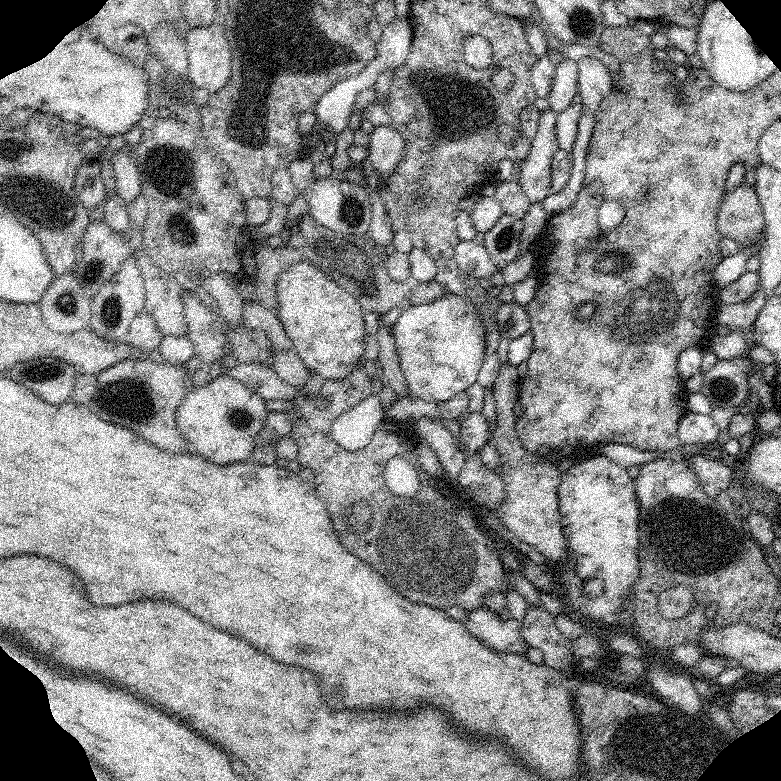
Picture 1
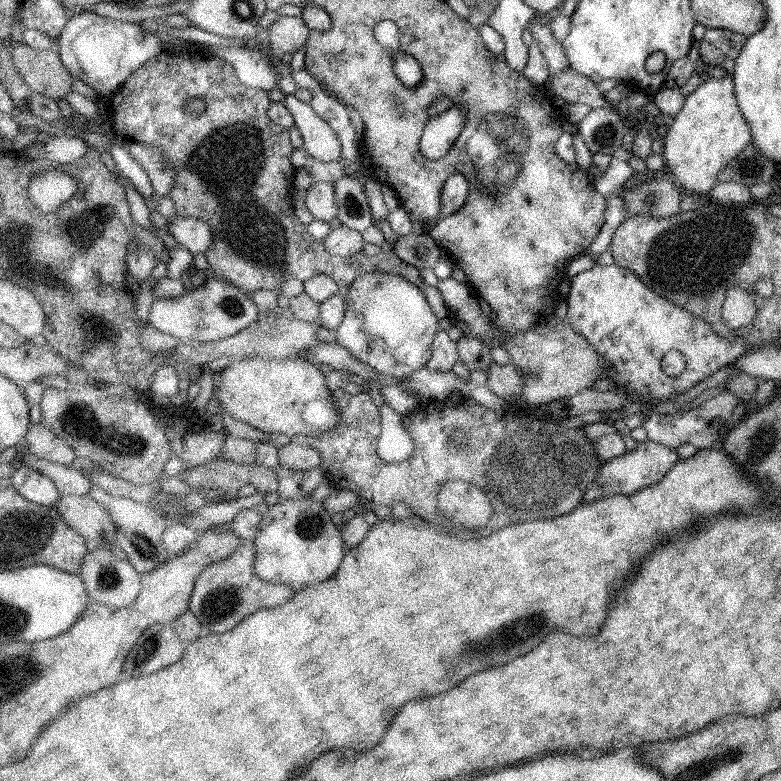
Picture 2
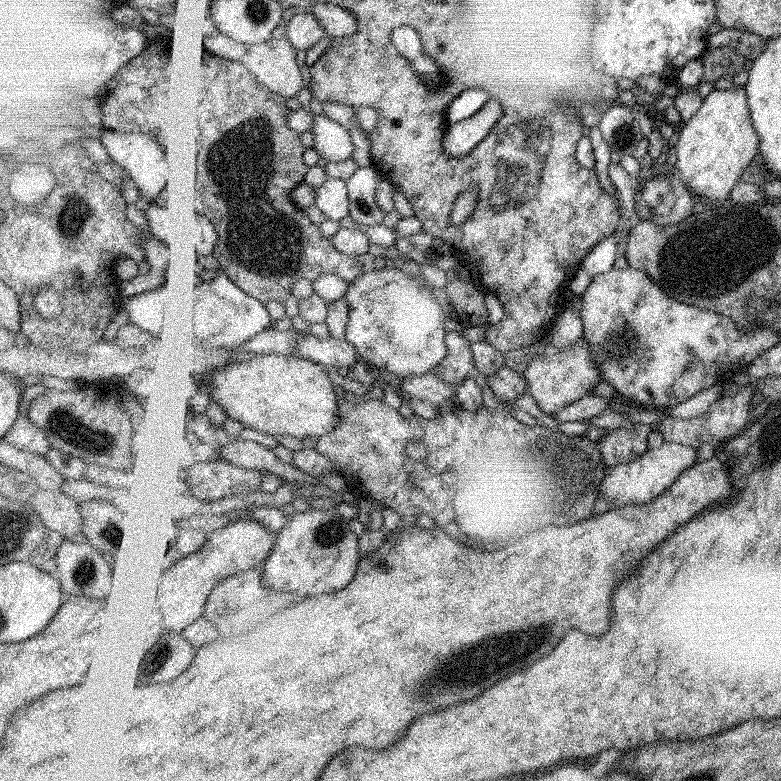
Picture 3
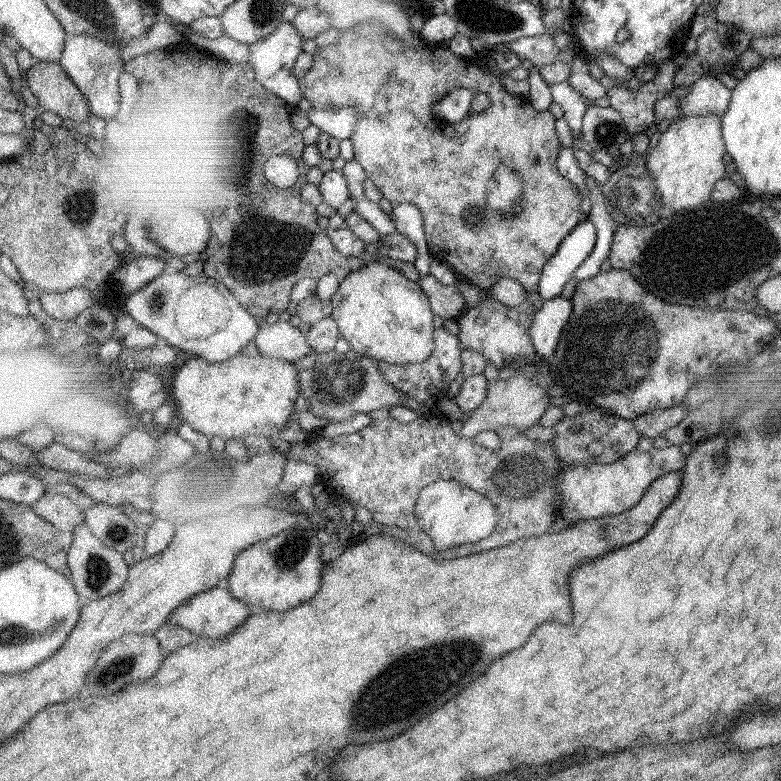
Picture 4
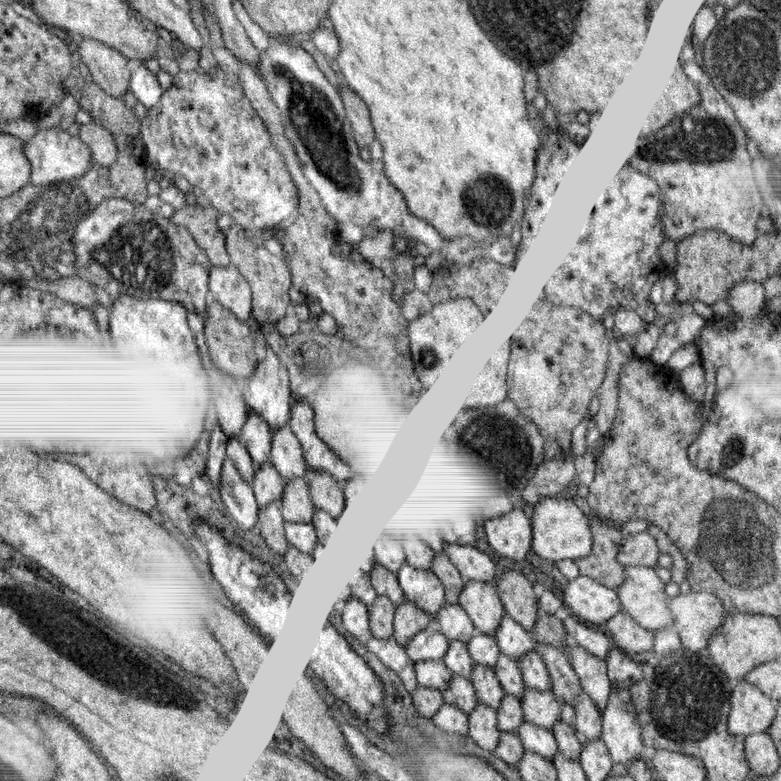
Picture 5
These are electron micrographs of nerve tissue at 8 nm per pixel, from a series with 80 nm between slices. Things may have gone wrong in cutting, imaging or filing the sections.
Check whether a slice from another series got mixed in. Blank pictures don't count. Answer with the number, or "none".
5

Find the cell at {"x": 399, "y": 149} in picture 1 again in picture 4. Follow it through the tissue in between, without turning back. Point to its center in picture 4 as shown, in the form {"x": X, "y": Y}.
{"x": 181, "y": 229}

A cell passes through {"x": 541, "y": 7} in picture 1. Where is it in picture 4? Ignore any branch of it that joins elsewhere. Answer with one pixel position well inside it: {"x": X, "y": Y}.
{"x": 251, "y": 19}

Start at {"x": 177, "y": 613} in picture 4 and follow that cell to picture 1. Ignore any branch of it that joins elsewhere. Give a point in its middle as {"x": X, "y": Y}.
{"x": 140, "y": 395}

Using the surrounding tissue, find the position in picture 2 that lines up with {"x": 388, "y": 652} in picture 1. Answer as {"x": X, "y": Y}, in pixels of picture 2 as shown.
{"x": 589, "y": 561}

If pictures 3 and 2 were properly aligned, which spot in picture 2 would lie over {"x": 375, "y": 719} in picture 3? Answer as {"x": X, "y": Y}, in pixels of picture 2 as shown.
{"x": 362, "y": 717}

